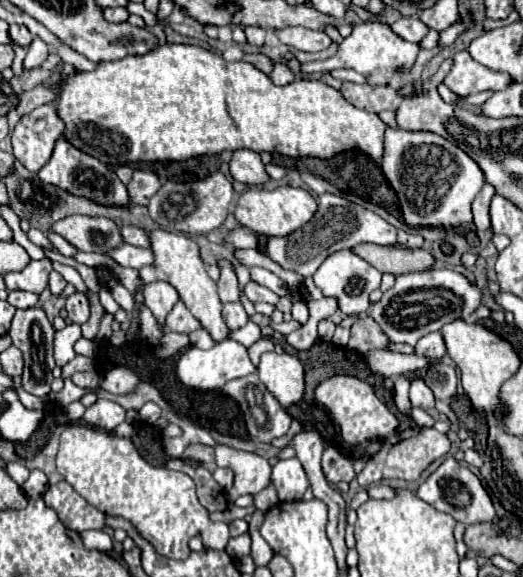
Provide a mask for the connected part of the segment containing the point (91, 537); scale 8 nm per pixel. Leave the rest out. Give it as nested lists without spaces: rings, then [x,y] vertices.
[[[82,531],[82,541],[84,547],[94,549],[94,551],[102,551],[108,553],[112,549],[112,537],[106,531]]]

